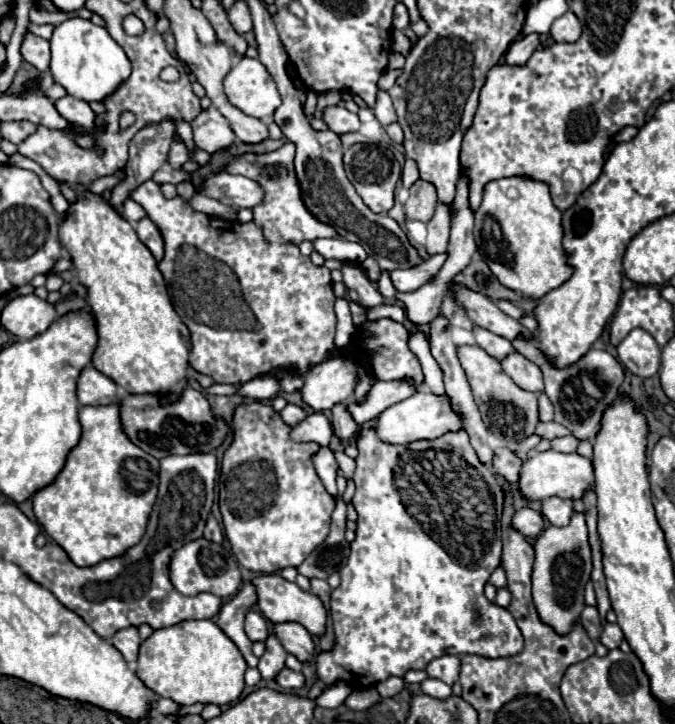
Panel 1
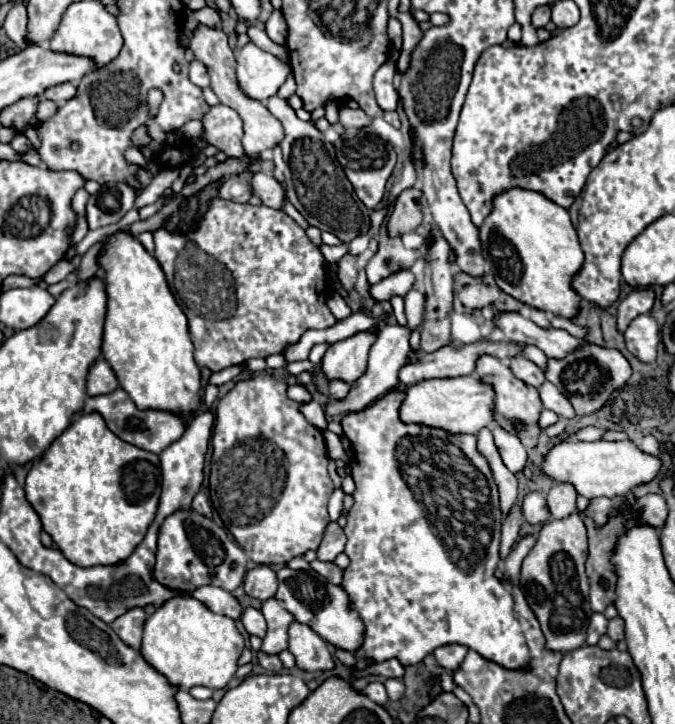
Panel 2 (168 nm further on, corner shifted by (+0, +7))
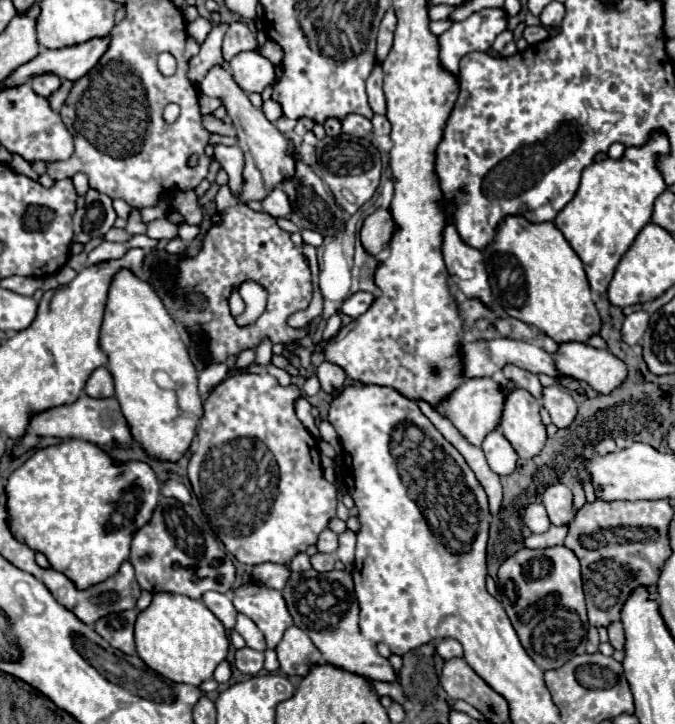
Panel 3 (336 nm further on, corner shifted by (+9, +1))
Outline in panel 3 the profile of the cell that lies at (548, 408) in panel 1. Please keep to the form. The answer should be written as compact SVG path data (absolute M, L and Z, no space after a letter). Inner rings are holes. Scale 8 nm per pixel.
M552 385L552 387L544 389L542 407L548 409L548 413L552 417L552 423L558 429L568 427L578 413L578 403L574 401L574 397L568 395L564 389L560 389L558 385Z

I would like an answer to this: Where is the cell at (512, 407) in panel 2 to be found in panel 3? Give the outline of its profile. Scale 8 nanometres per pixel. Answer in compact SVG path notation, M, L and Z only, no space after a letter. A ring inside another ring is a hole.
M524 389L506 395L498 431L512 443L522 459L536 457L546 443L546 427L540 419L540 403Z

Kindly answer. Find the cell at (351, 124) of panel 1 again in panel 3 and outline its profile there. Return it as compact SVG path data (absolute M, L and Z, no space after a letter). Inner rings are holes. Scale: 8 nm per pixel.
M348 115L342 121L342 131L344 133L350 133L350 135L366 137L366 135L372 133L372 123L366 117L362 117L362 115Z

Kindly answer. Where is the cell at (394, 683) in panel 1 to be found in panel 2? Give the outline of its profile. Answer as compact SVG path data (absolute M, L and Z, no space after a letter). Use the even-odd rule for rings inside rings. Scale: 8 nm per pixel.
M387 679L385 681L385 689L387 689L387 695L391 701L397 701L401 699L403 691L405 691L405 685L399 681L399 679Z

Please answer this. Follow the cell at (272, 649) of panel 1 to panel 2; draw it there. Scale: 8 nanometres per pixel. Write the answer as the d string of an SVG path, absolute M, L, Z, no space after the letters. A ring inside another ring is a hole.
M267 599L261 607L261 613L267 621L267 635L263 639L261 653L279 655L283 649L287 649L287 627L293 621L293 615L287 613L277 599Z

